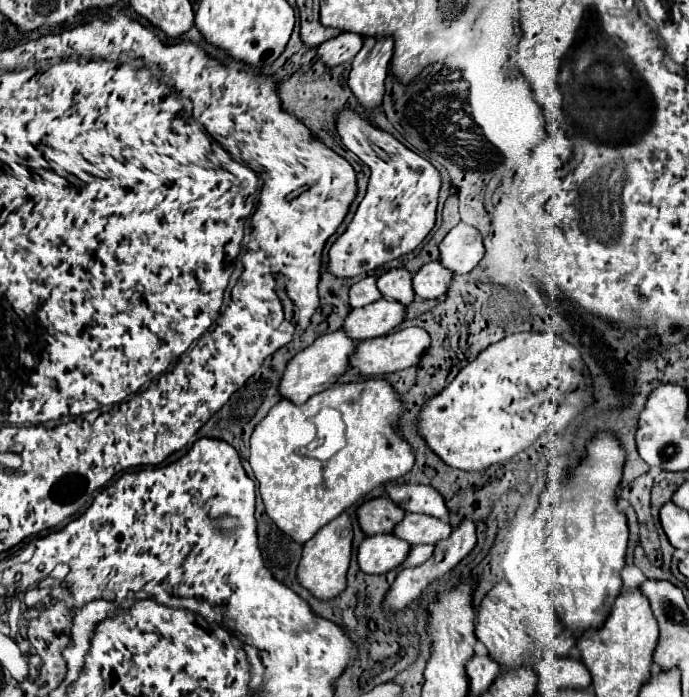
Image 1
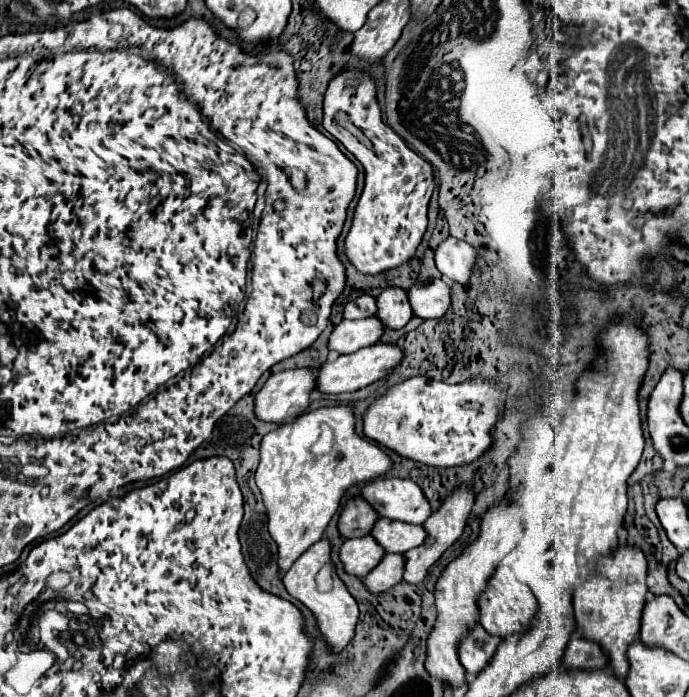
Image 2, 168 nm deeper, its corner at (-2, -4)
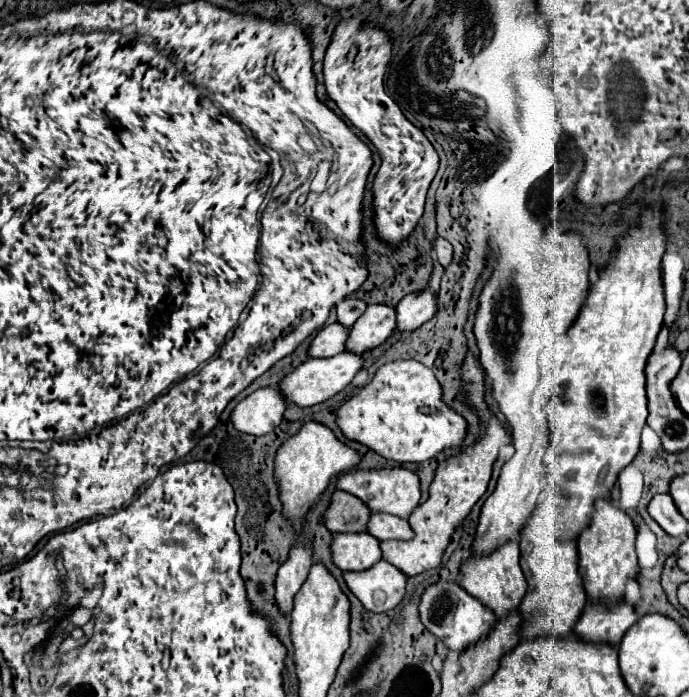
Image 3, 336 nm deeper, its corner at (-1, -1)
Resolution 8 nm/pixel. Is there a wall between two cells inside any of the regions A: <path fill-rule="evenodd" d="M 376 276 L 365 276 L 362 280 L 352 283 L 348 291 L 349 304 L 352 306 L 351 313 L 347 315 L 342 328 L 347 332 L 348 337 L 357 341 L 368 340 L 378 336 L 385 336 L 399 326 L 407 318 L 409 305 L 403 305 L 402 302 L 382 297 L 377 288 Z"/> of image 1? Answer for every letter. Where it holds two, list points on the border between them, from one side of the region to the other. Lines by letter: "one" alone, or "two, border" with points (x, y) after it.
A: two, border (381, 297), (361, 307), (352, 309)

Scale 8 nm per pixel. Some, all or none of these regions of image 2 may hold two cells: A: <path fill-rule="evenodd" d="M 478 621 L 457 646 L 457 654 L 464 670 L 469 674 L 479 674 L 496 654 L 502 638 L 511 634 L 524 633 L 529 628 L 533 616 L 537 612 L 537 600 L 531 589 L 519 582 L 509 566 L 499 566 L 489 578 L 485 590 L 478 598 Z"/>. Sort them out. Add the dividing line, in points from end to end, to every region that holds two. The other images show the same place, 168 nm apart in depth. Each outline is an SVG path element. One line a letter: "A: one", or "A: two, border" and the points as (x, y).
A: two, border (478, 620), (489, 633), (496, 634), (501, 638)

